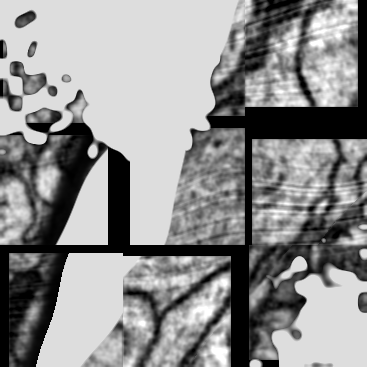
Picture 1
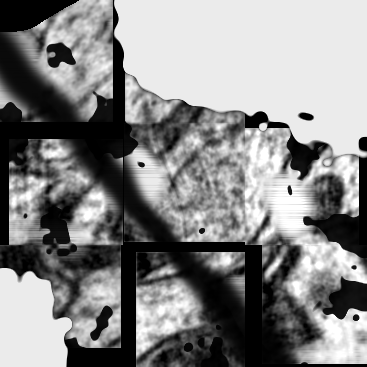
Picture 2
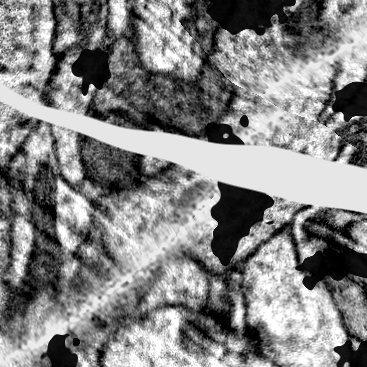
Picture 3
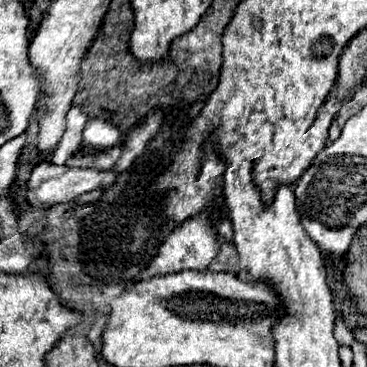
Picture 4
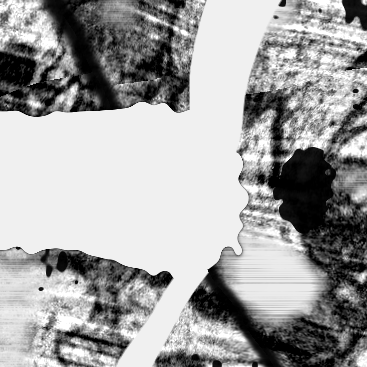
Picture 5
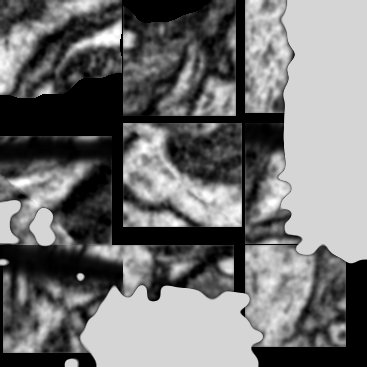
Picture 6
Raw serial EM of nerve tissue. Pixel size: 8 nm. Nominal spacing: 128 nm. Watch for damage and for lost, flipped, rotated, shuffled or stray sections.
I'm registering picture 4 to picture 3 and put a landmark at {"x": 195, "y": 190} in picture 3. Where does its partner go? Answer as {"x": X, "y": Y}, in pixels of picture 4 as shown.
{"x": 176, "y": 166}

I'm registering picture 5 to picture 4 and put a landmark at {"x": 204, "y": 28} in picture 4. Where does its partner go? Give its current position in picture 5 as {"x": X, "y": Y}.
{"x": 153, "y": 26}

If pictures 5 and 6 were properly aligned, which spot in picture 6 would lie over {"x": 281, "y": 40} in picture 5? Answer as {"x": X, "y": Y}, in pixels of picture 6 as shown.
{"x": 253, "y": 18}

